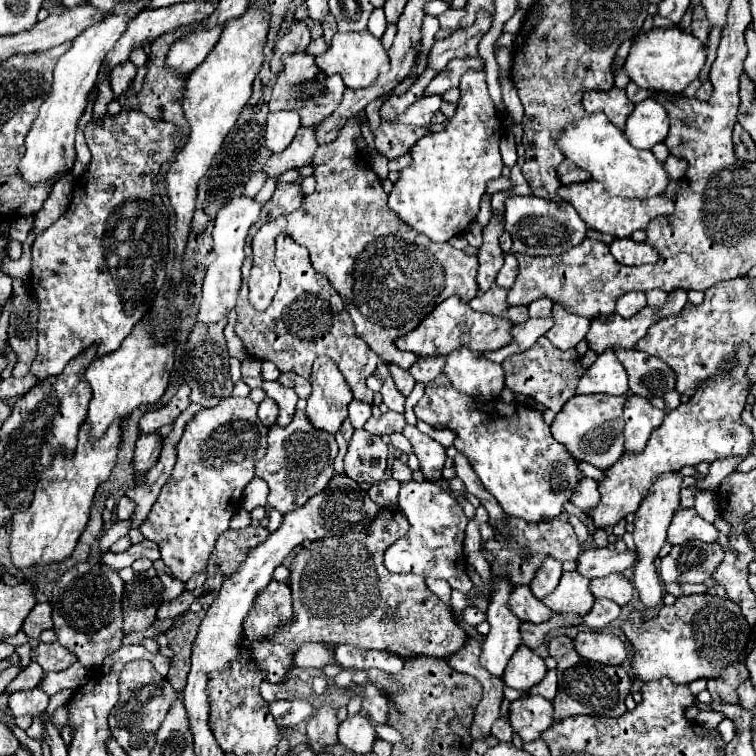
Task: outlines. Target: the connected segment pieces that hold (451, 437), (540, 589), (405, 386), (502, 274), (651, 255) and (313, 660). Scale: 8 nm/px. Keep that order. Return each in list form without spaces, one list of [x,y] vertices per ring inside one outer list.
[[[417,421],[416,427],[426,435],[429,435],[435,441],[441,443],[445,448],[453,445],[456,438],[454,431],[450,429],[437,430],[423,421]]]
[[[549,559],[549,561],[545,561],[543,565],[541,565],[541,569],[537,571],[537,575],[535,575],[535,579],[531,581],[531,591],[533,591],[533,595],[537,597],[537,599],[543,599],[545,595],[549,595],[553,589],[555,589],[555,585],[559,583],[559,579],[561,579],[561,563],[559,561],[553,561],[553,559]]]
[[[391,365],[389,367],[389,373],[391,373],[391,377],[393,377],[393,381],[395,381],[395,385],[397,385],[397,389],[405,395],[405,397],[409,397],[409,393],[413,391],[413,385],[415,385],[415,379],[407,373],[407,371],[403,371],[403,369],[399,369],[397,365]]]
[[[513,253],[505,255],[505,263],[497,275],[497,285],[503,287],[503,289],[511,289],[513,283],[515,283],[515,277],[519,273],[519,265],[517,265],[517,259]]]
[[[615,239],[611,243],[611,253],[623,265],[645,265],[659,259],[655,247],[651,247],[649,243],[637,243],[633,239]]]
[[[303,643],[295,655],[295,665],[301,669],[323,669],[329,663],[337,663],[325,643]]]

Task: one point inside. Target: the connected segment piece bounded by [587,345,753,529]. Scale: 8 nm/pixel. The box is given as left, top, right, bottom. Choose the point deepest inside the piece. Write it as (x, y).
(709, 427)

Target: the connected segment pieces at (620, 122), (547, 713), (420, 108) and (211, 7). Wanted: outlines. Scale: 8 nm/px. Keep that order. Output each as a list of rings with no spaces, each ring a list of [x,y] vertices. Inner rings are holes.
[[[609,89],[609,91],[585,91],[583,93],[583,107],[587,113],[605,113],[609,121],[623,129],[629,113],[633,111],[633,103],[627,99],[623,89]]]
[[[525,695],[511,703],[509,723],[525,743],[535,741],[549,725],[553,725],[553,705],[543,697]]]
[[[439,95],[423,97],[423,99],[415,101],[413,105],[409,105],[409,109],[405,109],[405,113],[397,115],[395,121],[405,123],[405,125],[425,125],[431,121],[435,111],[441,109],[441,103],[443,103],[443,97],[439,97]]]
[[[177,3],[161,9],[145,9],[131,23],[117,45],[107,53],[109,67],[115,67],[129,59],[133,47],[147,39],[155,39],[163,33],[175,31],[181,25],[201,23],[215,11],[215,3]]]

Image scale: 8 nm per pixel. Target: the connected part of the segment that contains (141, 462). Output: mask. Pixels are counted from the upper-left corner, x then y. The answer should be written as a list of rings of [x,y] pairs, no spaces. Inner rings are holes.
[[[141,435],[135,445],[133,455],[133,469],[135,473],[147,473],[157,461],[161,453],[161,439],[159,435]]]

